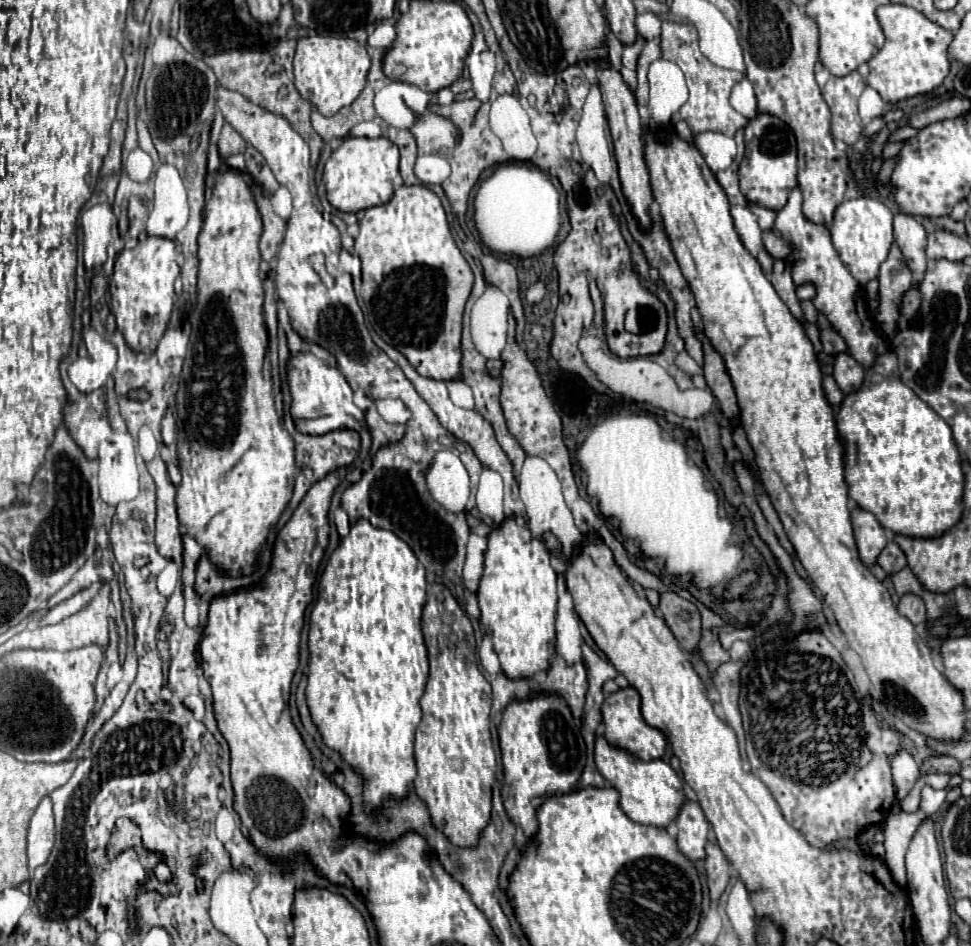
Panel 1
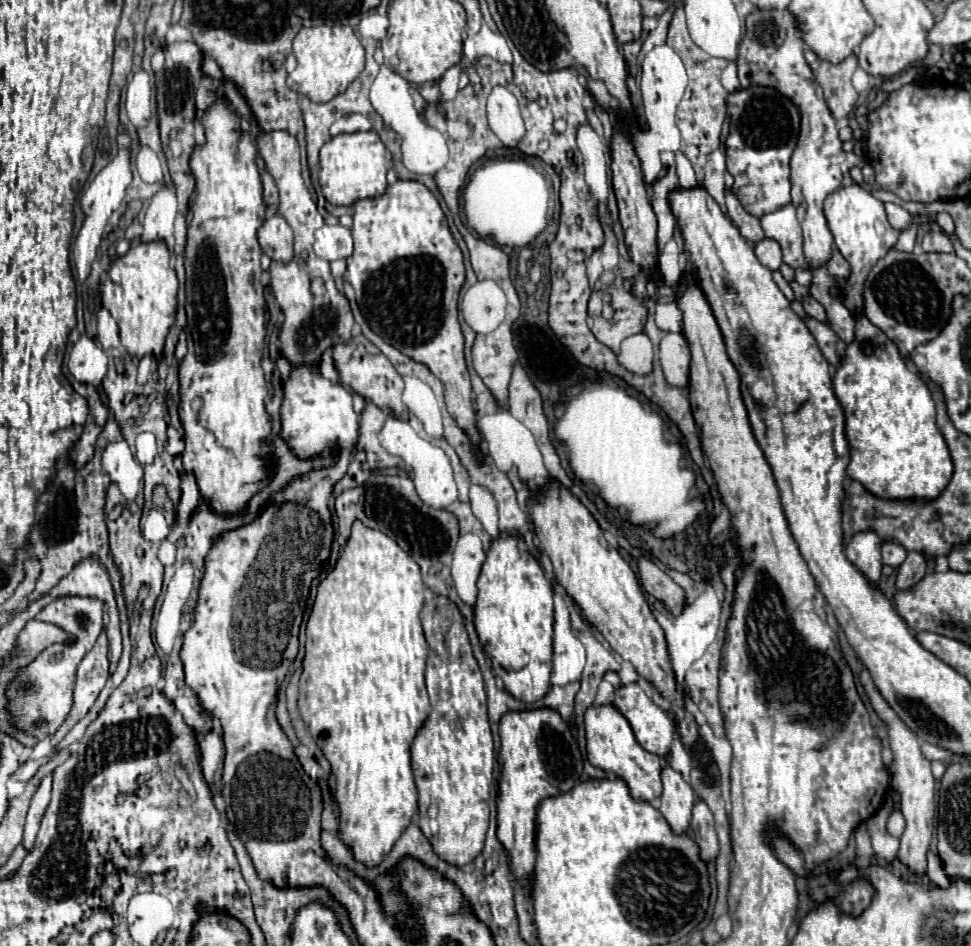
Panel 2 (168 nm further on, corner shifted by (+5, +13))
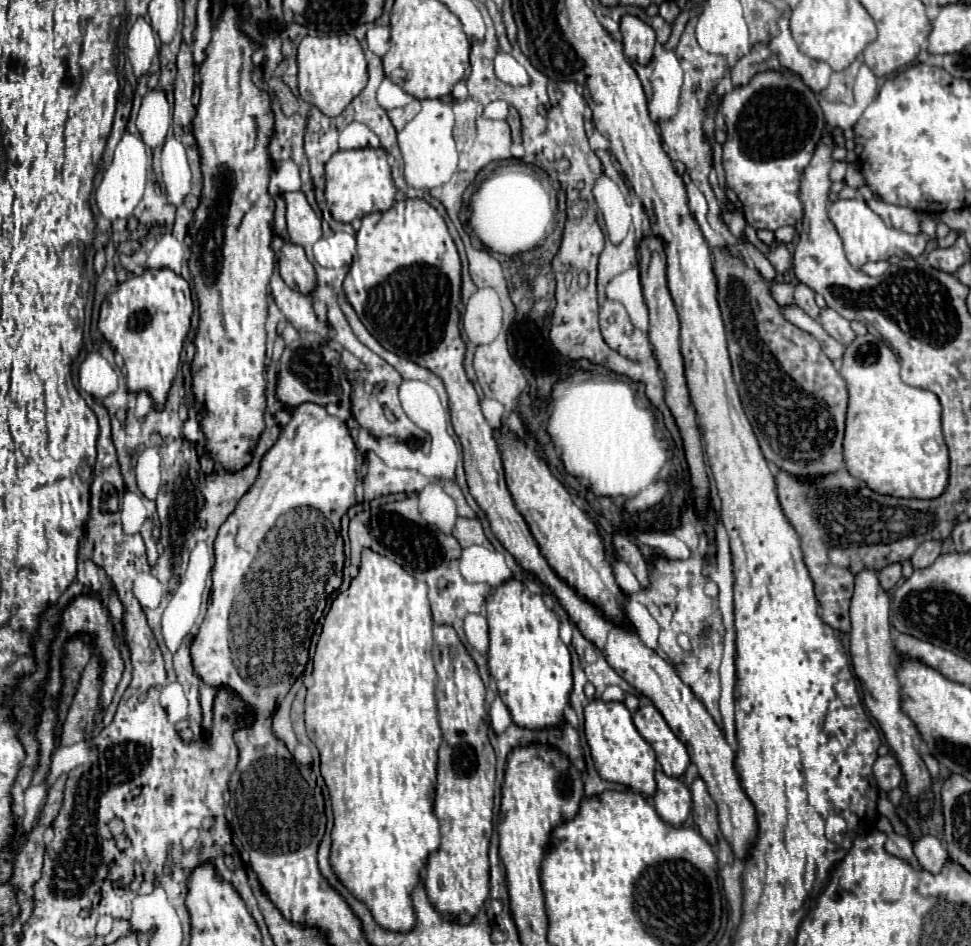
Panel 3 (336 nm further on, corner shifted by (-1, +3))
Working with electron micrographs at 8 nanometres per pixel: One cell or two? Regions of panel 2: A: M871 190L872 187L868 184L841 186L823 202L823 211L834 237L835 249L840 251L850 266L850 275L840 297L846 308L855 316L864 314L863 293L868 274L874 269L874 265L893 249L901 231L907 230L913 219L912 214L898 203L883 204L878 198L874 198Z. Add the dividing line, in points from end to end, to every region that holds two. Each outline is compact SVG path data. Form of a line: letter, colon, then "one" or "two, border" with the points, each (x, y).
A: two, border (885, 204), (886, 219), (893, 227), (900, 231)

